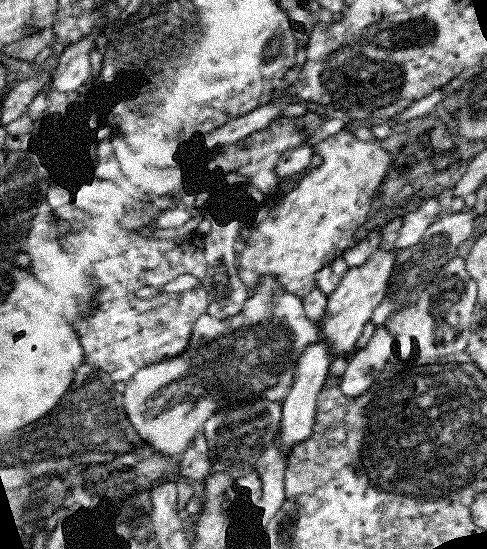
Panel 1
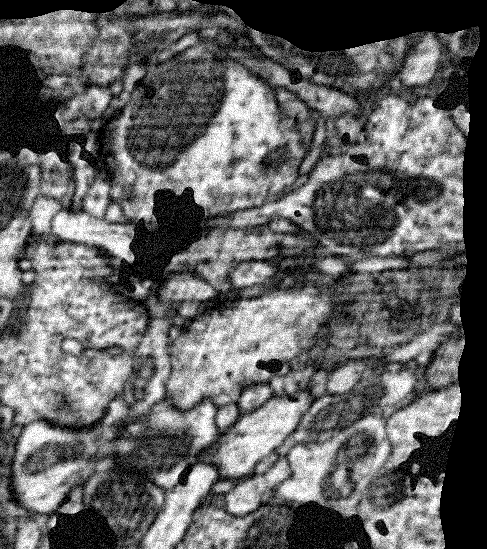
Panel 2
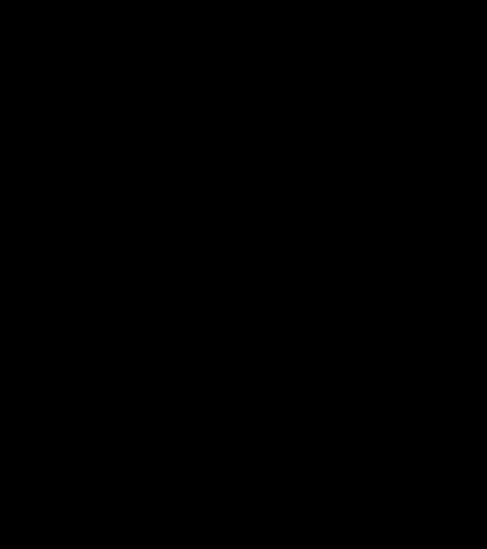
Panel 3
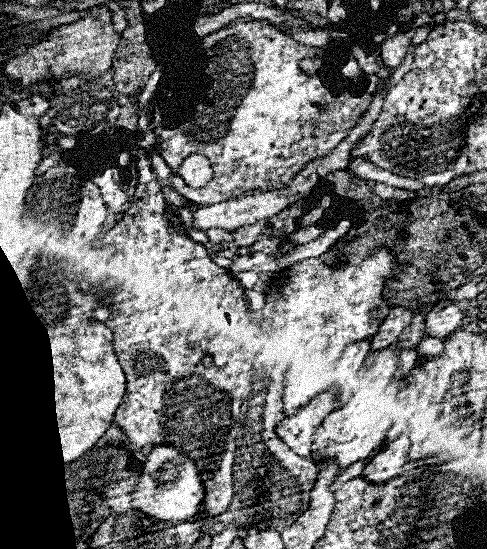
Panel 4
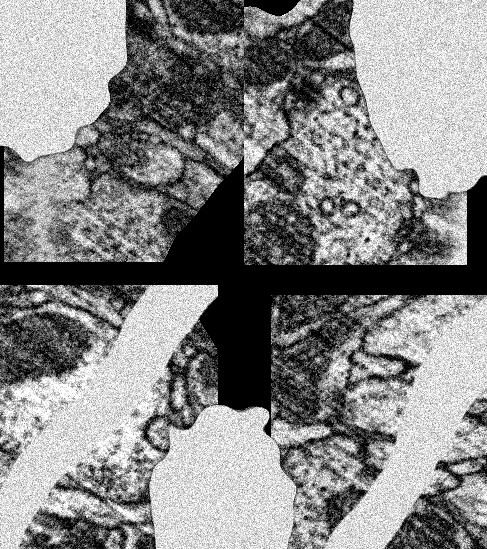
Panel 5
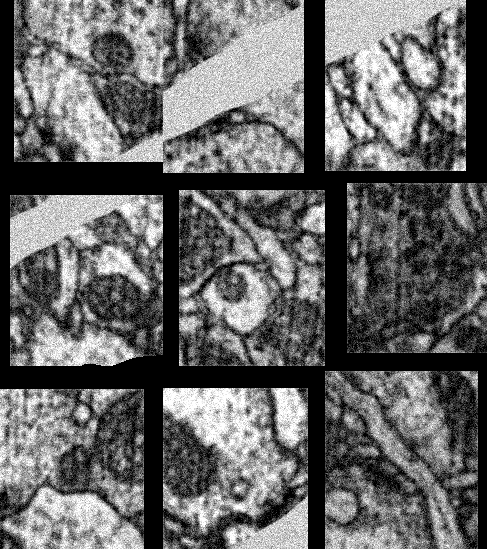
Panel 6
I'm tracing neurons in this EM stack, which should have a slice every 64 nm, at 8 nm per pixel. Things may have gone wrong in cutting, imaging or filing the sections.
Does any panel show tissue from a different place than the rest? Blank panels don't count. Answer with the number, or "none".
none

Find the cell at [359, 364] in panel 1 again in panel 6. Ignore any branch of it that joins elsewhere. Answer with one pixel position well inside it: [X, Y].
[421, 66]

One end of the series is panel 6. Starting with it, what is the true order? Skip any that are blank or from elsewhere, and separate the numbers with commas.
6, 5, 4, 2, 1

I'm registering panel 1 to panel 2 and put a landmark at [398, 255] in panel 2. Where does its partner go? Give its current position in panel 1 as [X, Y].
[420, 99]

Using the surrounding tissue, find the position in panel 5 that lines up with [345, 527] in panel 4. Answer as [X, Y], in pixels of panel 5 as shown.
[320, 462]

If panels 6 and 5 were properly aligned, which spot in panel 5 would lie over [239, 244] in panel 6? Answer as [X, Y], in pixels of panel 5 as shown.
[282, 322]

